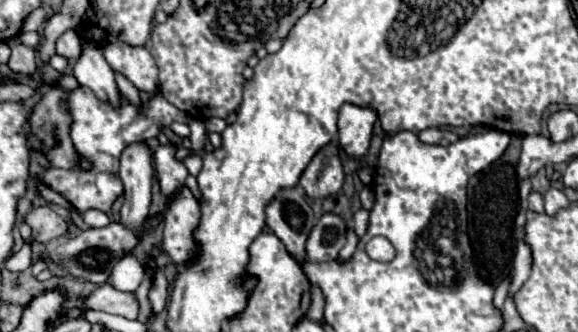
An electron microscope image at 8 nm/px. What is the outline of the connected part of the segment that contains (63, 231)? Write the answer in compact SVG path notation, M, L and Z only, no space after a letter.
M49 206L33 208L27 214L25 222L31 226L33 240L39 244L47 244L51 240L57 240L57 238L63 238L69 234L67 232L69 224L57 212L53 212Z

